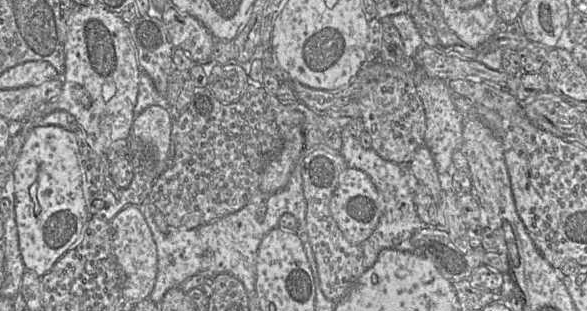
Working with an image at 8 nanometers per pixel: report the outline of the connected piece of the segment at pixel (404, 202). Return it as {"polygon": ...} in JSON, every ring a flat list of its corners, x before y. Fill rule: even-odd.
{"polygon":[[338,128,341,131,342,147,340,154,348,167,365,172,375,185,383,202,384,210,373,233,361,245,364,255,364,267,370,268,377,260,379,253,387,248,400,251,415,252,412,245,413,235,426,228,418,216,414,193,409,186,409,177,397,163,382,158,373,148,364,148,359,139,349,132,348,128]]}

